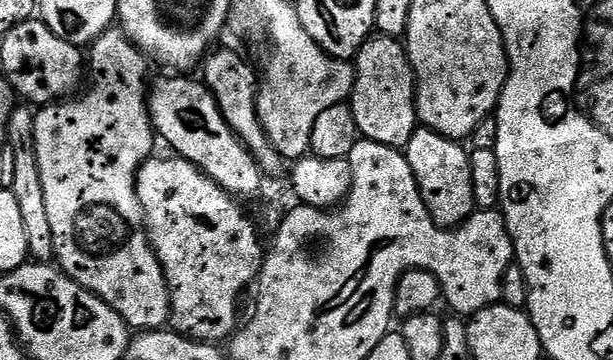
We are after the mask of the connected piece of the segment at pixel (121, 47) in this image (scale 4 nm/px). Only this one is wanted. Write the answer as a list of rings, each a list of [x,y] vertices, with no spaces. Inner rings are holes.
[[[110,28],[100,34],[88,51],[87,70],[93,73],[89,91],[54,100],[35,113],[35,152],[39,156],[39,177],[43,179],[51,236],[55,240],[56,265],[68,278],[74,278],[83,288],[115,308],[121,319],[137,332],[168,327],[173,312],[169,285],[149,241],[145,213],[137,195],[137,174],[141,165],[155,154],[155,131],[147,105],[147,87],[151,82],[149,66],[150,59],[124,30]]]

